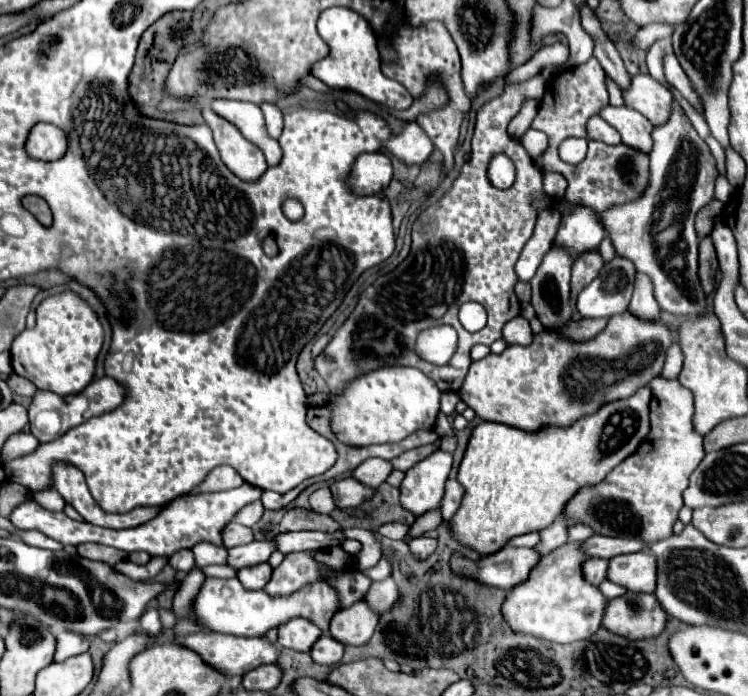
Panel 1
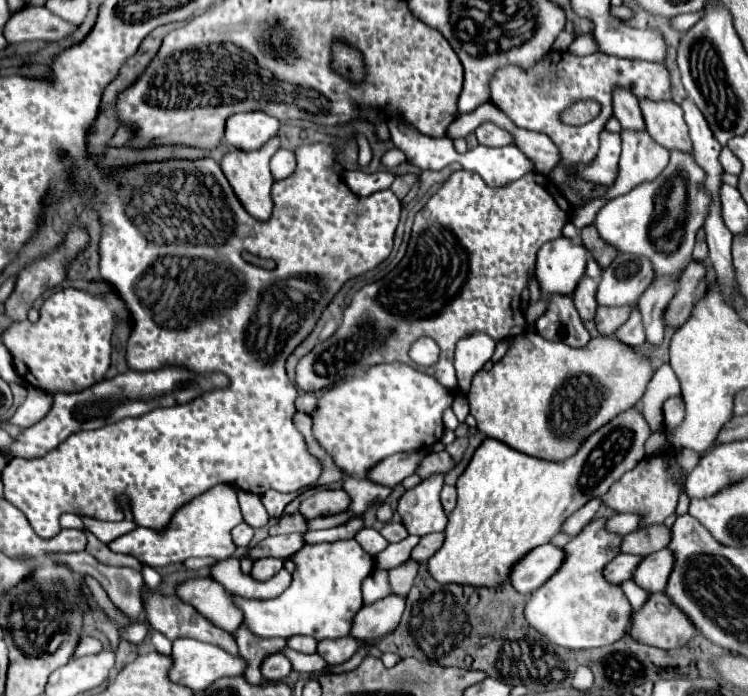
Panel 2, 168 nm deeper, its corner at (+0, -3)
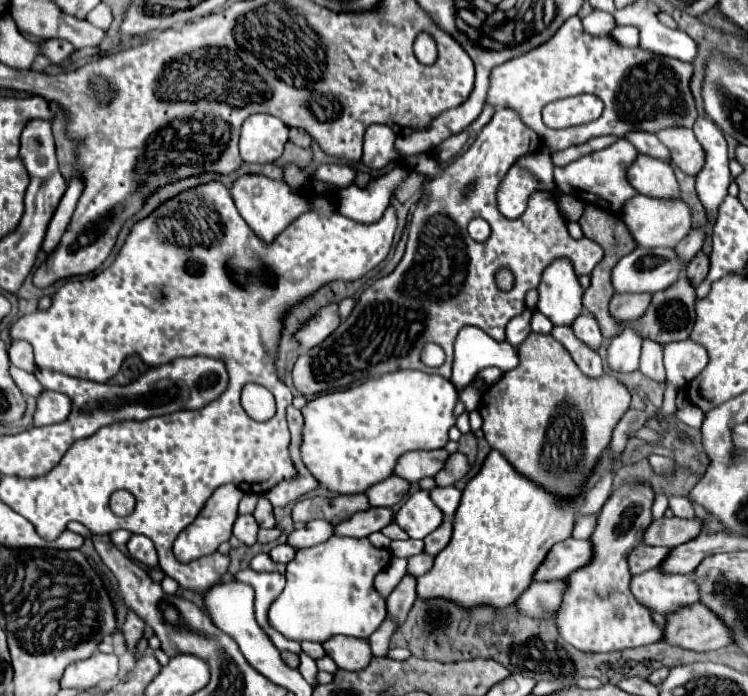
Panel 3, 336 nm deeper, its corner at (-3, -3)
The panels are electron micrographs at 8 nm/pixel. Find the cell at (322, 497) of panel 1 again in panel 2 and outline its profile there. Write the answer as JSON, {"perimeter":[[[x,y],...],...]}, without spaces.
{"perimeter":[[[321,489],[301,503],[299,513],[305,515],[307,519],[315,519],[323,515],[343,513],[347,511],[347,507],[349,507],[349,495],[345,495],[343,489]]]}

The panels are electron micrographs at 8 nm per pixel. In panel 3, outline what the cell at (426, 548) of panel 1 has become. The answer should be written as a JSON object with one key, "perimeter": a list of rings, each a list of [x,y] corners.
{"perimeter":[[[444,519],[442,525],[424,539],[424,545],[426,545],[424,551],[428,551],[430,555],[438,555],[440,549],[444,549],[450,543],[450,537],[452,537],[452,521]]]}

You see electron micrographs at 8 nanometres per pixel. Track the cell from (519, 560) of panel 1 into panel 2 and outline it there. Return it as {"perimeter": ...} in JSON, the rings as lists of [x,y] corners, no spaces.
{"perimeter":[[[551,543],[539,545],[523,555],[509,573],[509,583],[523,595],[533,593],[541,587],[561,565],[561,549],[553,547]]]}

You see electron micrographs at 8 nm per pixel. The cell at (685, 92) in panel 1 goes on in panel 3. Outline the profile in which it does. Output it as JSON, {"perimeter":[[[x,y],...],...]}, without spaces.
{"perimeter":[[[698,117],[694,123],[694,133],[706,151],[706,165],[696,175],[696,191],[706,207],[708,219],[716,219],[716,211],[724,197],[728,195],[728,185],[732,181],[728,169],[728,147],[724,133],[706,117]]]}

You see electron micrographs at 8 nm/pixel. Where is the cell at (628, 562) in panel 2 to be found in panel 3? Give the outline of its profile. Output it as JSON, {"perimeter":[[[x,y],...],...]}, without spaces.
{"perimeter":[[[640,545],[636,547],[636,551],[632,551],[632,555],[628,557],[630,563],[630,571],[634,575],[638,575],[640,571],[648,571],[652,567],[658,567],[670,553],[670,547],[650,547],[650,545]]]}

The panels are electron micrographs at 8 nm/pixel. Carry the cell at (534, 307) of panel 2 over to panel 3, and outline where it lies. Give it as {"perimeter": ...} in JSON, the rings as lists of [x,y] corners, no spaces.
{"perimeter":[[[556,259],[556,263],[544,271],[538,293],[538,311],[554,325],[572,325],[584,311],[582,287],[572,271],[572,263],[564,263],[564,259]]]}

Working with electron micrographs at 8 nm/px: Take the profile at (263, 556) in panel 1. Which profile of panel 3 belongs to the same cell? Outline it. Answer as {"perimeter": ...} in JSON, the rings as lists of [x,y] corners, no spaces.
{"perimeter":[[[314,519],[310,523],[306,523],[302,529],[294,531],[290,537],[288,537],[288,543],[292,547],[312,547],[312,545],[318,545],[318,543],[324,543],[328,541],[330,537],[334,535],[334,525],[330,521],[324,521],[324,519]]]}

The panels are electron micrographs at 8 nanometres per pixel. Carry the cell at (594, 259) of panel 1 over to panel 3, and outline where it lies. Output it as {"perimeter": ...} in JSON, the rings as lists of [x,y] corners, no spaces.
{"perimeter":[[[586,313],[580,315],[580,319],[576,319],[576,323],[572,325],[572,331],[590,349],[594,349],[594,351],[600,349],[602,335],[600,335],[598,323],[596,323],[596,319],[592,319],[592,315],[586,315]]]}

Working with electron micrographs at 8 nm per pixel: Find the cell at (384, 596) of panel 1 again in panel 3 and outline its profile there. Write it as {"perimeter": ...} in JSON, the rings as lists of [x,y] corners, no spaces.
{"perimeter":[[[418,553],[418,555],[410,557],[410,561],[408,561],[408,573],[420,577],[420,575],[428,573],[432,569],[432,565],[434,565],[434,557],[430,557],[428,553]]]}

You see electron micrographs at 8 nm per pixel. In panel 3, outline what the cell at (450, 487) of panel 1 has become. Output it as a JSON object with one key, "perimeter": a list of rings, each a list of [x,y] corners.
{"perimeter":[[[436,487],[430,491],[430,499],[444,513],[446,519],[454,519],[454,513],[460,505],[462,493],[456,487]]]}

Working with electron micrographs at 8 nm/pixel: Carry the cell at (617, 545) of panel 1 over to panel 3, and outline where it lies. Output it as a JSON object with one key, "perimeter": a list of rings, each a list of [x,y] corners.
{"perimeter":[[[662,517],[654,519],[648,531],[644,533],[646,545],[662,545],[662,547],[678,547],[700,535],[704,523],[698,517],[678,519],[678,517]]]}

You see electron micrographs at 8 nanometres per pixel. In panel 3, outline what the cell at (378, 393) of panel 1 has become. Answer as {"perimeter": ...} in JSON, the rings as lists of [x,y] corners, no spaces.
{"perimeter":[[[414,369],[372,377],[352,389],[326,392],[302,407],[302,461],[328,491],[364,493],[394,473],[400,455],[418,449],[442,449],[450,441],[450,427],[456,423],[456,401],[456,387],[448,379]]]}

